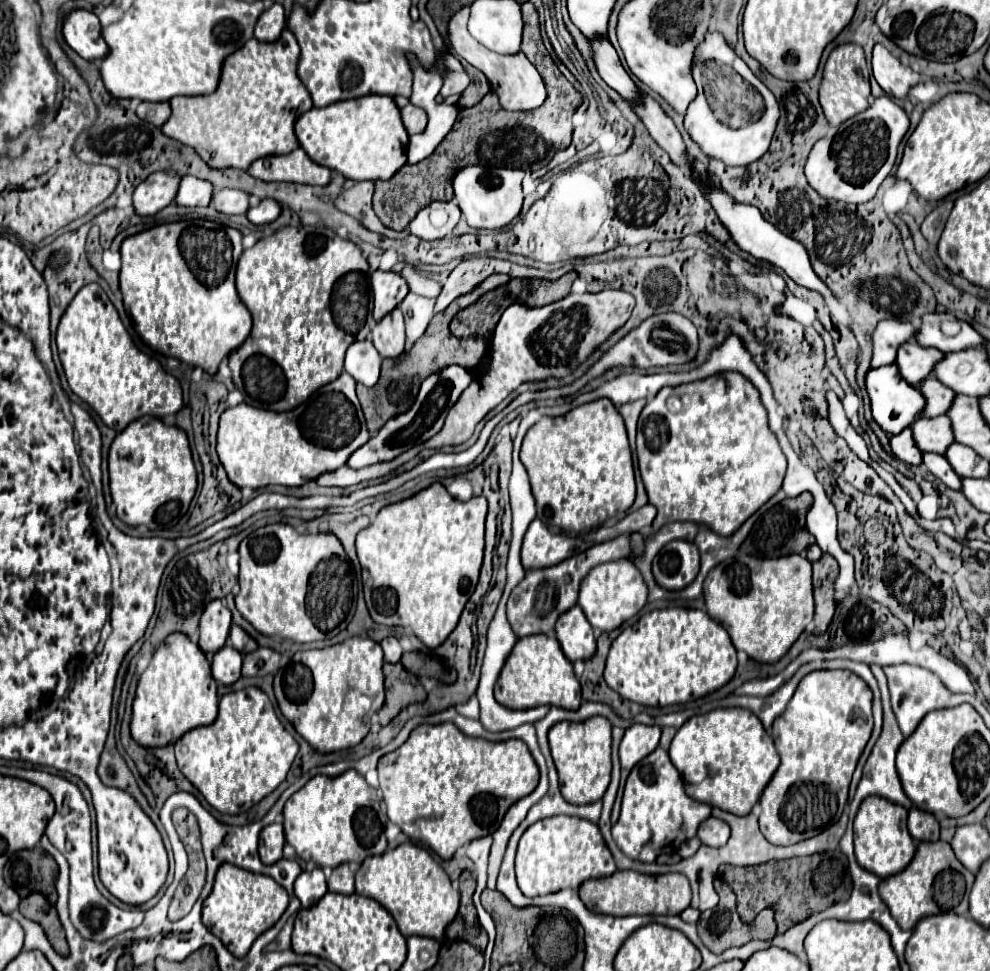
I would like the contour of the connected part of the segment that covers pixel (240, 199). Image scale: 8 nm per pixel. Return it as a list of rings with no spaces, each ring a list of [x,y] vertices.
[[[221,190],[215,192],[213,206],[223,214],[245,214],[249,210],[249,198],[243,190]]]

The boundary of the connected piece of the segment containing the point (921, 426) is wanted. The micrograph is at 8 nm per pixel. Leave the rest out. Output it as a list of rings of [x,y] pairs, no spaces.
[[[947,416],[919,418],[917,422],[913,422],[911,430],[913,430],[915,444],[923,452],[943,454],[943,450],[947,450],[947,446],[951,446],[951,442],[955,442],[955,438],[951,434],[951,420]]]

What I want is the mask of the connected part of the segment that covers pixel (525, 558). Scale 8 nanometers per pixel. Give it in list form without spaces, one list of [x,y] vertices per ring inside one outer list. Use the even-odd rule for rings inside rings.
[[[533,520],[521,550],[521,562],[529,568],[547,568],[555,566],[567,558],[577,554],[577,540],[563,536],[559,532],[551,532],[543,522]]]

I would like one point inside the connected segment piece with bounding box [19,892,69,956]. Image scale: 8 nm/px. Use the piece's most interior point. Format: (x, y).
(35, 907)

